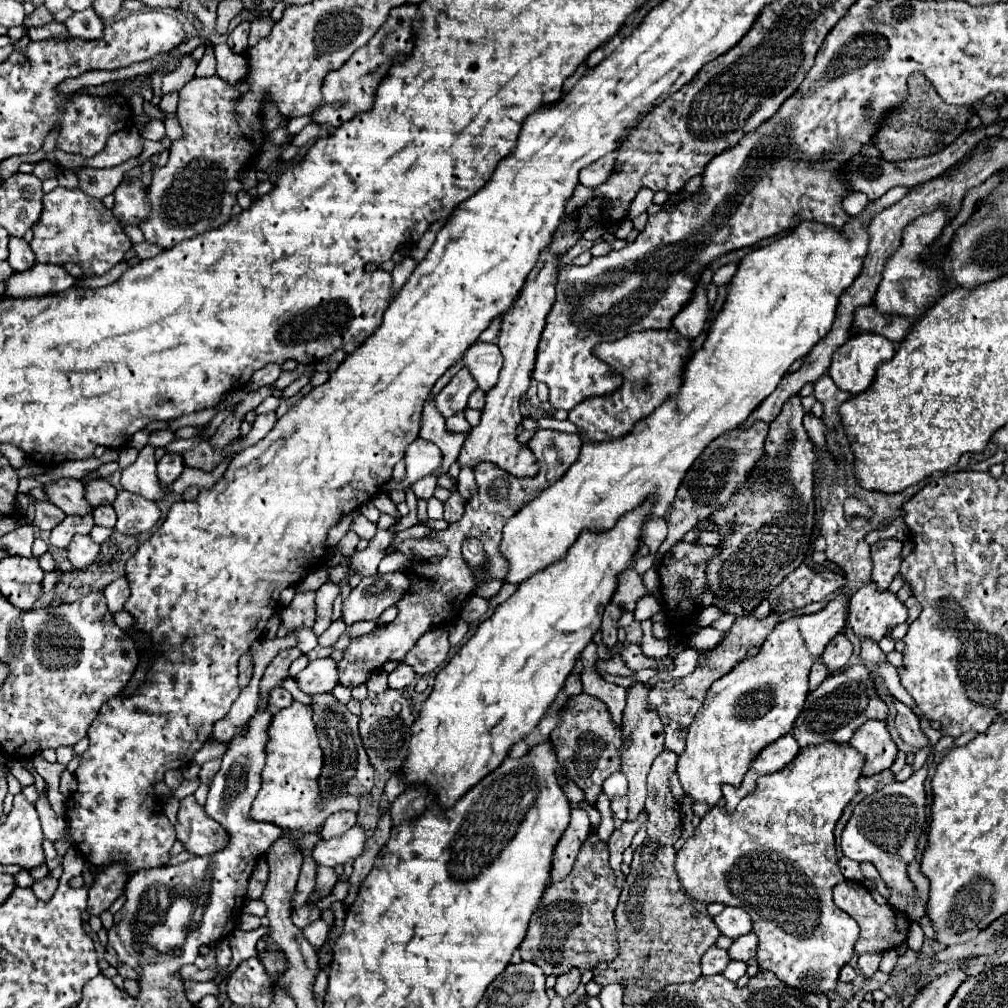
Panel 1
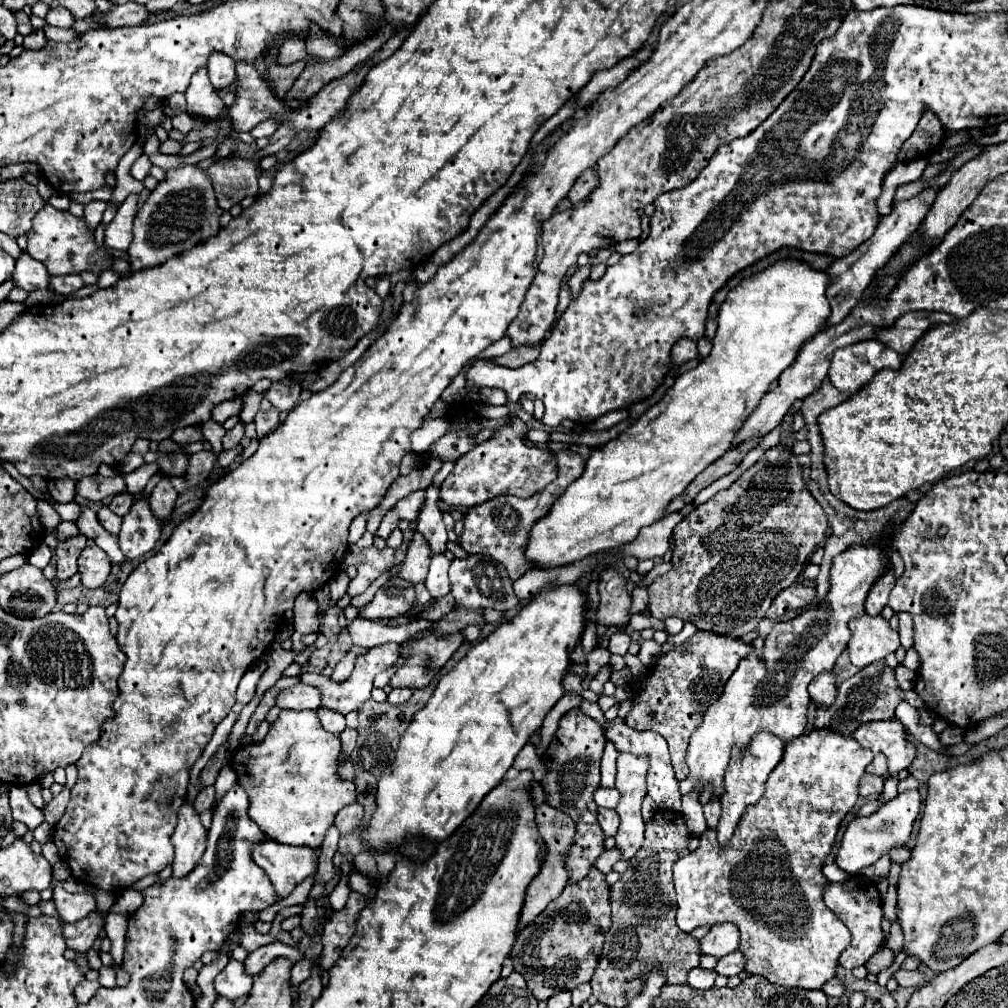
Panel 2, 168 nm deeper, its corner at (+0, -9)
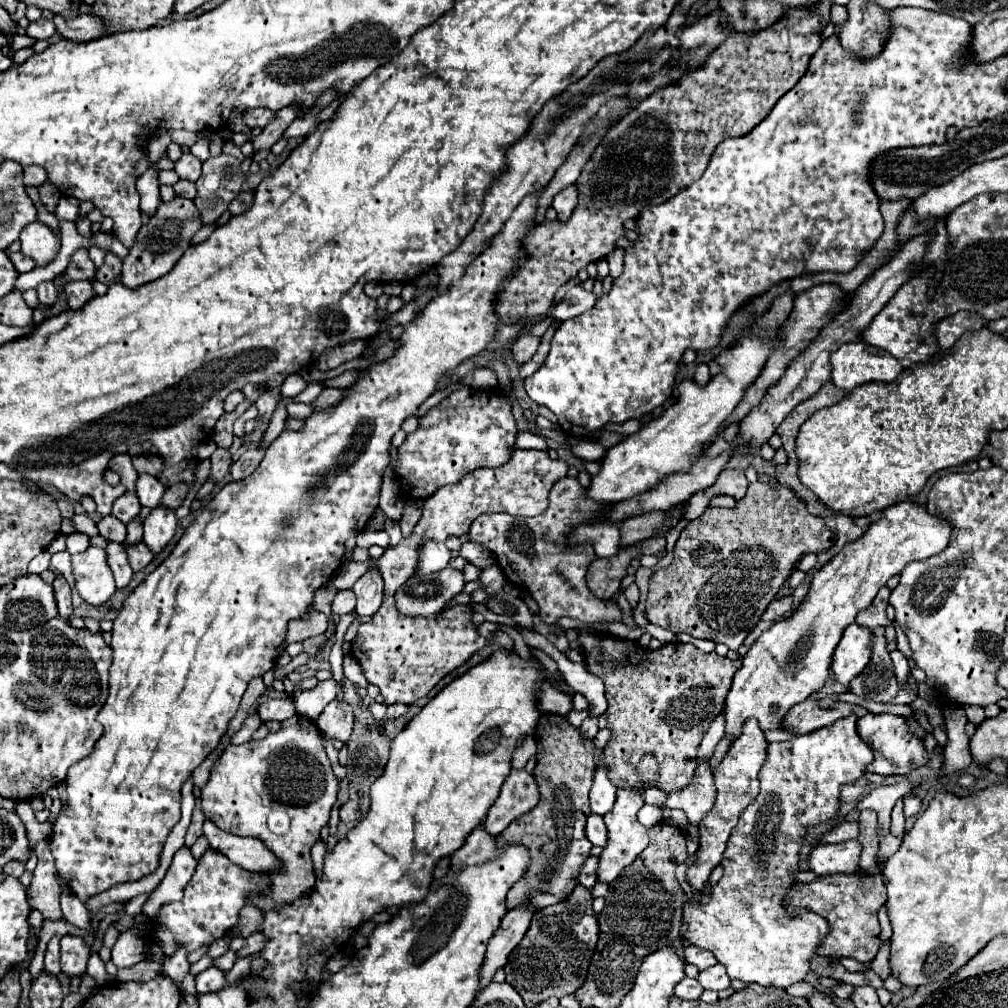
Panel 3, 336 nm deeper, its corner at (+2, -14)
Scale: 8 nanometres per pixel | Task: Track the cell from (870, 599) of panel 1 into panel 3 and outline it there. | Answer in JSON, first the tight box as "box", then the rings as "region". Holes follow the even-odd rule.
{"box":[833,624,873,686],"region":[[[851,624],[833,654],[833,674],[835,678],[849,686],[849,682],[869,664],[871,660],[871,638],[873,630],[867,630],[859,624]]]}

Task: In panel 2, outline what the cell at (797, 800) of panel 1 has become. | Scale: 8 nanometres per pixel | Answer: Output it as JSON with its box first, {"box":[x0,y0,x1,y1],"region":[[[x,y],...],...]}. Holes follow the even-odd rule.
{"box":[673,729,873,989],"region":[[[811,729],[785,743],[781,763],[769,773],[765,793],[759,803],[747,807],[731,841],[721,847],[715,831],[707,829],[699,837],[699,849],[679,857],[673,865],[673,881],[677,891],[677,925],[691,933],[697,927],[713,927],[733,923],[739,927],[739,951],[745,955],[745,971],[761,975],[769,983],[801,989],[821,989],[835,975],[841,951],[849,945],[849,929],[825,907],[821,895],[829,883],[823,873],[823,859],[831,851],[841,819],[857,803],[857,783],[865,767],[873,761],[873,753],[859,747],[853,735],[831,729]]]}

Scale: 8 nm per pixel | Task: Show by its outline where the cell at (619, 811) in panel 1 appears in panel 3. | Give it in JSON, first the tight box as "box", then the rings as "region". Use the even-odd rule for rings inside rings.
{"box":[585,814,607,846],"region":[[[591,814],[587,818],[587,826],[585,826],[585,832],[587,832],[587,838],[591,840],[593,846],[605,846],[607,844],[607,826],[603,824],[603,816],[595,816]]]}

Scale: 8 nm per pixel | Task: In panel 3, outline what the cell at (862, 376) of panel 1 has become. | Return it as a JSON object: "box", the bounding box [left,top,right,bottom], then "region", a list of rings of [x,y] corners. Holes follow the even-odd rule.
{"box":[831,340,901,392],"region":[[[861,340],[839,346],[831,354],[831,382],[849,392],[867,382],[893,382],[901,372],[901,362],[889,352]]]}

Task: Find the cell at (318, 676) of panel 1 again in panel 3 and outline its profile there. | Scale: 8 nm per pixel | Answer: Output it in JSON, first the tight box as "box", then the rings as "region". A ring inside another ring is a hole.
{"box":[257,696,297,722],"region":[[[293,696],[279,698],[279,700],[269,700],[269,702],[259,706],[257,714],[261,716],[263,722],[267,722],[267,720],[279,720],[279,722],[283,722],[283,720],[293,718],[297,714],[295,700],[293,700]]]}

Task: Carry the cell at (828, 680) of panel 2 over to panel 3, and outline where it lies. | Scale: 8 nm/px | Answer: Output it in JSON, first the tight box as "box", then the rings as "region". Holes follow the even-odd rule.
{"box":[783,698,866,734],"region":[[[807,698],[807,700],[799,702],[795,708],[791,708],[791,712],[783,718],[783,724],[785,724],[785,728],[793,730],[795,734],[809,734],[817,728],[833,724],[839,718],[851,715],[860,718],[866,714],[866,708],[849,704],[849,702],[835,700],[829,708],[823,708],[819,698]]]}

